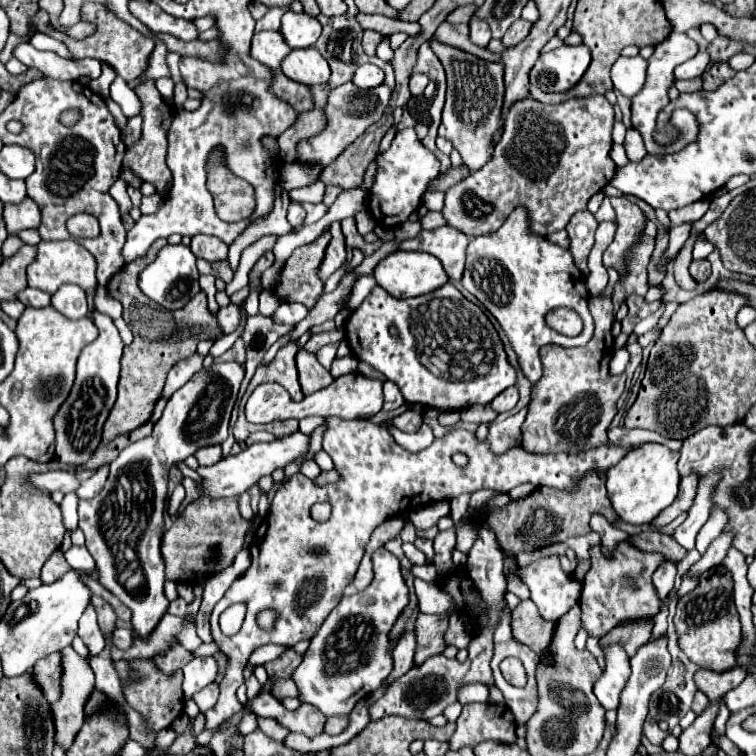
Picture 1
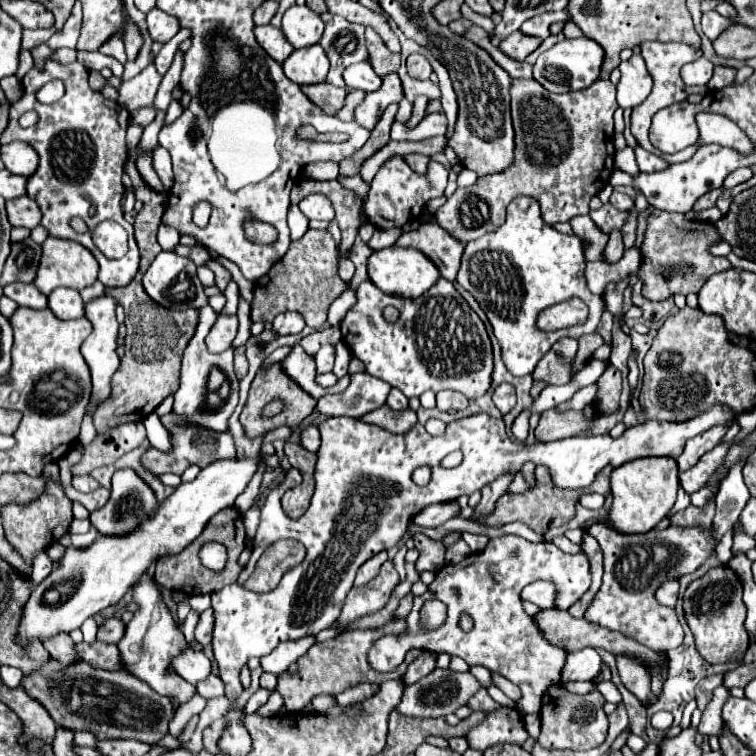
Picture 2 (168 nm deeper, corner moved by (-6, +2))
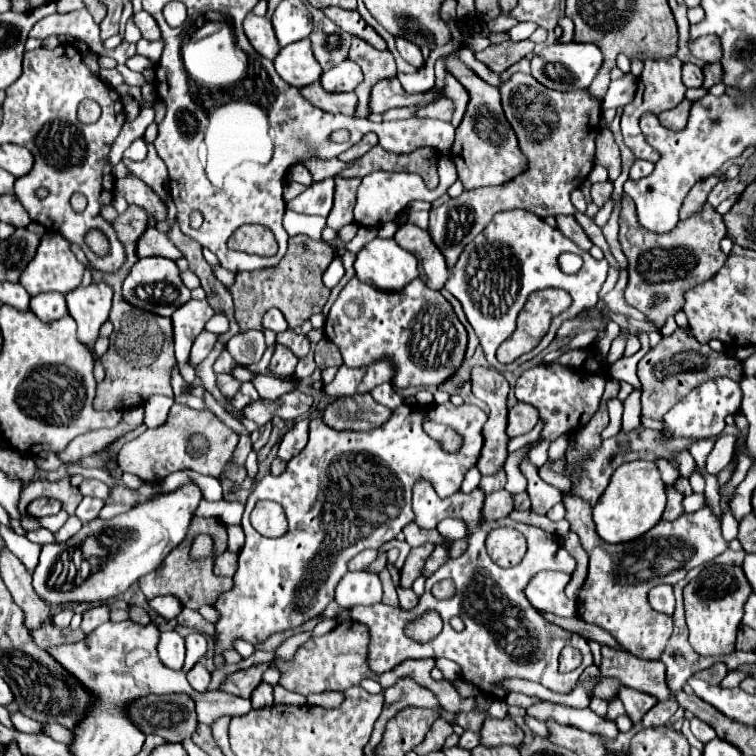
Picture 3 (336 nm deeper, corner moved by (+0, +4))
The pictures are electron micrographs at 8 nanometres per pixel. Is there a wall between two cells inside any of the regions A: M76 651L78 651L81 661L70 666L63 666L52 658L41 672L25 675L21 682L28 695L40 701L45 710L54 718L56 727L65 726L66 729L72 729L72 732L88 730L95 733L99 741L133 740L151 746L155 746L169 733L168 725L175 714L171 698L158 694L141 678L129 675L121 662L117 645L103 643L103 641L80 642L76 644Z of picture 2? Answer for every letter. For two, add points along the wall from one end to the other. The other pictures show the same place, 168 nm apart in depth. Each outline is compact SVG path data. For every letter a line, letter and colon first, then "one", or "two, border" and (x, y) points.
A: two, border (81, 660), (88, 662), (95, 668), (124, 670)

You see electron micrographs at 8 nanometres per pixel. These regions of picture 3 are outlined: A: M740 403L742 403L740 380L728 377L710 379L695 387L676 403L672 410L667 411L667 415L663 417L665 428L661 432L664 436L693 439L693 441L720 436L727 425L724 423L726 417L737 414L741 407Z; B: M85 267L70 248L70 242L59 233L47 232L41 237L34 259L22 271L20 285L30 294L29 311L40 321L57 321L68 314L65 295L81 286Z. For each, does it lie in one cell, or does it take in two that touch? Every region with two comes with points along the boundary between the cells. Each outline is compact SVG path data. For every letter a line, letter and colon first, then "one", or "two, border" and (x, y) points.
A: one
B: two, border (64, 296), (52, 290), (39, 292), (31, 297)

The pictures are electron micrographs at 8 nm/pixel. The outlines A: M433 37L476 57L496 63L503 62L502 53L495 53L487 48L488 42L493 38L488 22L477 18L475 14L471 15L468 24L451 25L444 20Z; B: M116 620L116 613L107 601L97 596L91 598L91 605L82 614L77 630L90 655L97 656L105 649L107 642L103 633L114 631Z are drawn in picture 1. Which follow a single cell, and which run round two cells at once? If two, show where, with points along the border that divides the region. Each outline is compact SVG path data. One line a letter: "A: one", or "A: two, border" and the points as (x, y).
A: two, border (467, 24), (469, 39), (476, 45), (486, 48)
B: two, border (91, 605), (95, 611), (97, 624), (104, 632)

